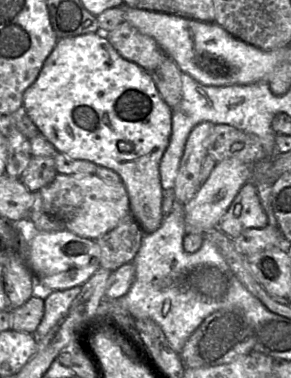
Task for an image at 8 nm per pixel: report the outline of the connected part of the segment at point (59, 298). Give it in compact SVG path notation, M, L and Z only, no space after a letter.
M76 286L67 290L51 291L44 294L44 316L34 333L37 338L37 344L38 338L45 336L67 315L69 308L79 295L81 289L81 286Z

